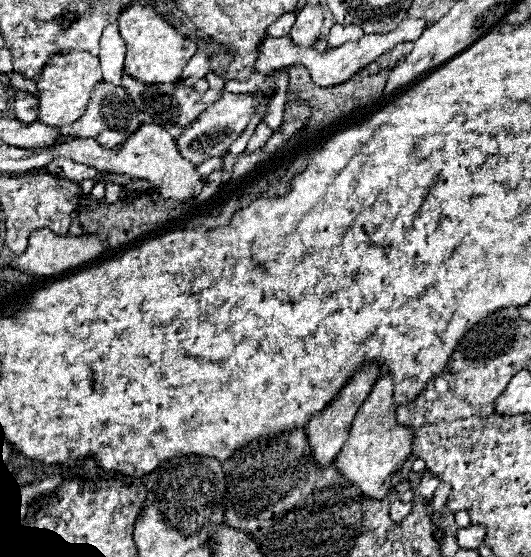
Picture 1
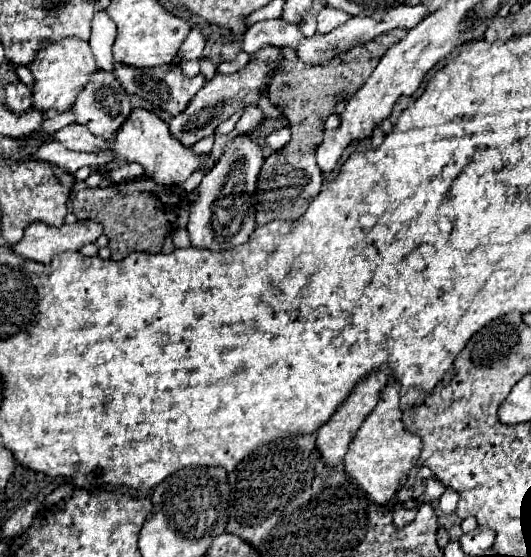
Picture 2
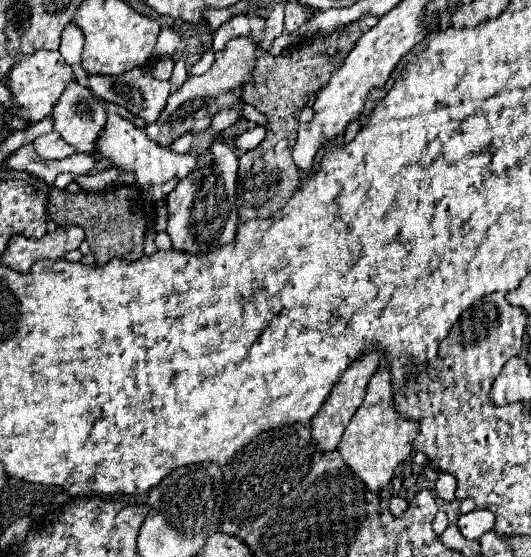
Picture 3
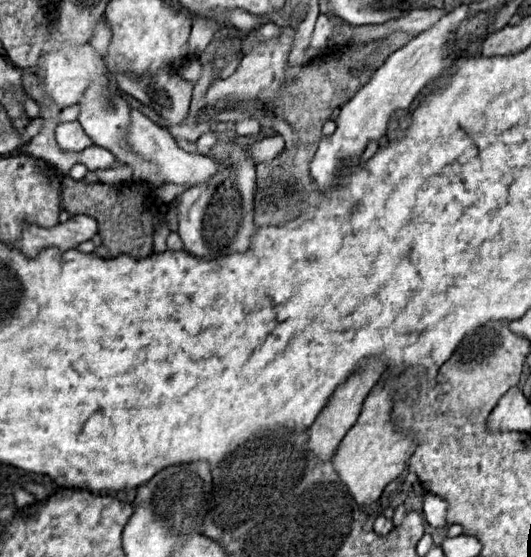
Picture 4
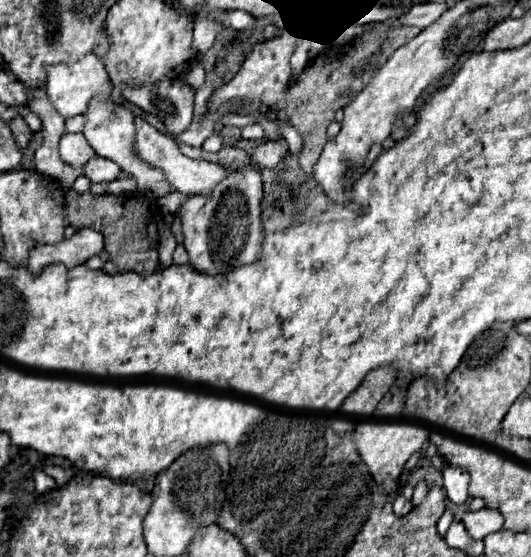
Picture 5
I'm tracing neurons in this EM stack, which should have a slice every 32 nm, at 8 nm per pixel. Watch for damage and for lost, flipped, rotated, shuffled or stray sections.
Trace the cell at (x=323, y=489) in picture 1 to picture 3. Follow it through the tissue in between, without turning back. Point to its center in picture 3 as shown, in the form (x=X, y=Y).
(x=310, y=522)

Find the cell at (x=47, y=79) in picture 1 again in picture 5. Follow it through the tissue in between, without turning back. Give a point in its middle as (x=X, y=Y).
(x=72, y=88)

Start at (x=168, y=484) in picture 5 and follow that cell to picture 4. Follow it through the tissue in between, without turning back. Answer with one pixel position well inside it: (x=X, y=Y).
(x=173, y=503)

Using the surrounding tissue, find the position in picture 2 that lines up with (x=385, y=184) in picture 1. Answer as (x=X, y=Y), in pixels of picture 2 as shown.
(x=396, y=202)

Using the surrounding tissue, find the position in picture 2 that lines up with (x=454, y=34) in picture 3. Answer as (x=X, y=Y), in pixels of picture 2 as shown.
(x=485, y=50)

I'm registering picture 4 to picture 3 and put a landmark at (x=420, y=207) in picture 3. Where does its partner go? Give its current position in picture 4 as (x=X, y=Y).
(x=433, y=229)

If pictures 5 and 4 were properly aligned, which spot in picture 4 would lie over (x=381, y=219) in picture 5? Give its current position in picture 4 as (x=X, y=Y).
(x=375, y=217)

